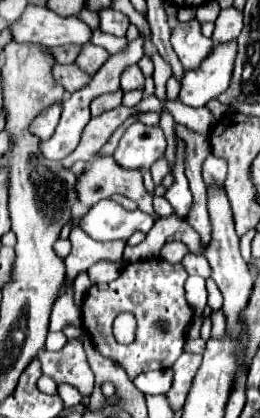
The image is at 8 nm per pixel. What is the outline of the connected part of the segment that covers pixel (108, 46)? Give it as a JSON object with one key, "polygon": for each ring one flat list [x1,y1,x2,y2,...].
{"polygon":[[93,30,93,38,91,38,93,44,97,46,103,46,111,56,115,56,117,52,123,52,125,46,129,44,127,38,117,38,117,36,111,36,111,34,105,34,101,30]]}

